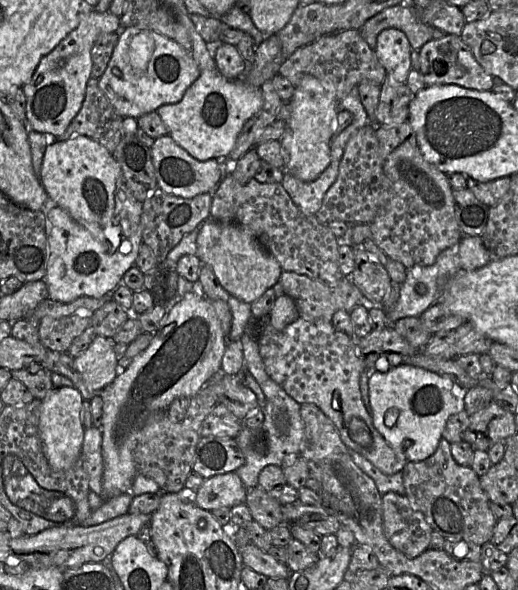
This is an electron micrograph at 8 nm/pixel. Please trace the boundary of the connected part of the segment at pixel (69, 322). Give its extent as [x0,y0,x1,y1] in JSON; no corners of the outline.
[37,316,90,352]

